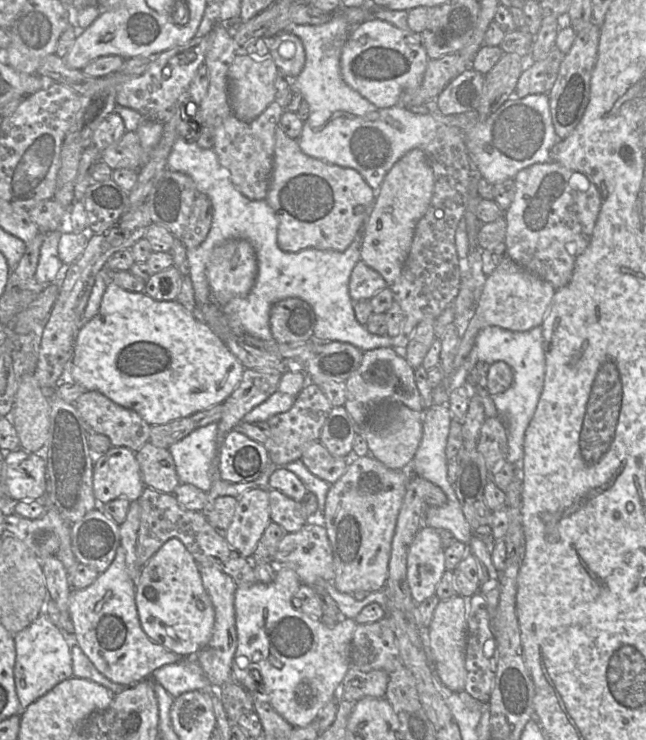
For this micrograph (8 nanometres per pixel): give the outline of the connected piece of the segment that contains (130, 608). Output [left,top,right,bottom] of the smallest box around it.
[68,545,183,686]

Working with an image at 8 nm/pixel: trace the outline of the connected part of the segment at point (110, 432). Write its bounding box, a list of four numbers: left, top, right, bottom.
[74,391,151,452]

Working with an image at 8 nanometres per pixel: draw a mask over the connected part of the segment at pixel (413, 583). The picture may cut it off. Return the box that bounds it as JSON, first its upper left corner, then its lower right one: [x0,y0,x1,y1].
[407,525,446,604]

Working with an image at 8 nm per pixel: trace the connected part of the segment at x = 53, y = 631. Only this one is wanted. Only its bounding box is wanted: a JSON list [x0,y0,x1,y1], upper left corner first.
[14,611,73,711]

